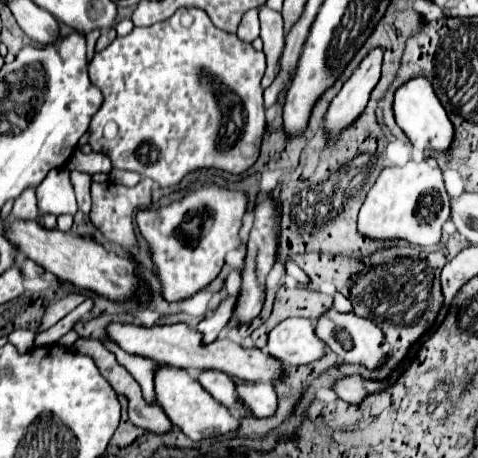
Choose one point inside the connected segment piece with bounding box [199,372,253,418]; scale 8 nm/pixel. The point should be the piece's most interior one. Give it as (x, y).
(220, 386)

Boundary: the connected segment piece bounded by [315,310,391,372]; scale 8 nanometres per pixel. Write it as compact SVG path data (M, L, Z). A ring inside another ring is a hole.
M337 310L329 312L329 316L321 316L321 320L317 322L317 336L321 336L321 340L325 340L325 344L337 354L341 356L347 364L363 364L367 370L379 370L381 366L385 366L389 362L389 354L383 352L383 332L381 328L377 328L371 320L367 318L359 318L355 314L341 314Z

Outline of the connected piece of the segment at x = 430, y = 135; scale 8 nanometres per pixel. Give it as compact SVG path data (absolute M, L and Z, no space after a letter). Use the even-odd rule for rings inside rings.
M415 78L415 80L409 80L405 86L401 86L395 94L393 112L395 112L397 124L401 126L401 130L407 134L407 138L417 150L439 152L439 154L445 154L451 150L455 130L427 78Z

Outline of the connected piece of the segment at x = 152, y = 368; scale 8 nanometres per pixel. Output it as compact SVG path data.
M107 342L105 346L117 356L117 362L123 364L133 374L133 378L139 382L139 386L143 390L145 402L147 404L155 404L157 402L157 396L155 396L155 372L157 372L157 368L161 364L157 364L157 362L153 362L149 358L141 358L141 356L127 354L115 342Z

